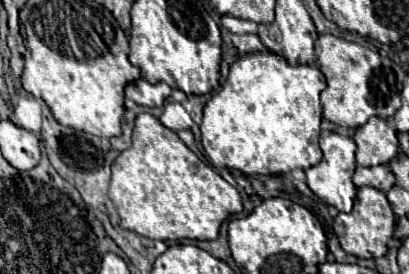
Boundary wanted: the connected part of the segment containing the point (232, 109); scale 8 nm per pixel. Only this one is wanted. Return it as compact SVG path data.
M257 51L231 63L223 89L213 95L201 121L201 143L213 167L237 169L247 175L283 175L293 169L309 169L323 157L319 149L321 103L319 93L325 89L325 75L315 65L289 65L271 51Z

